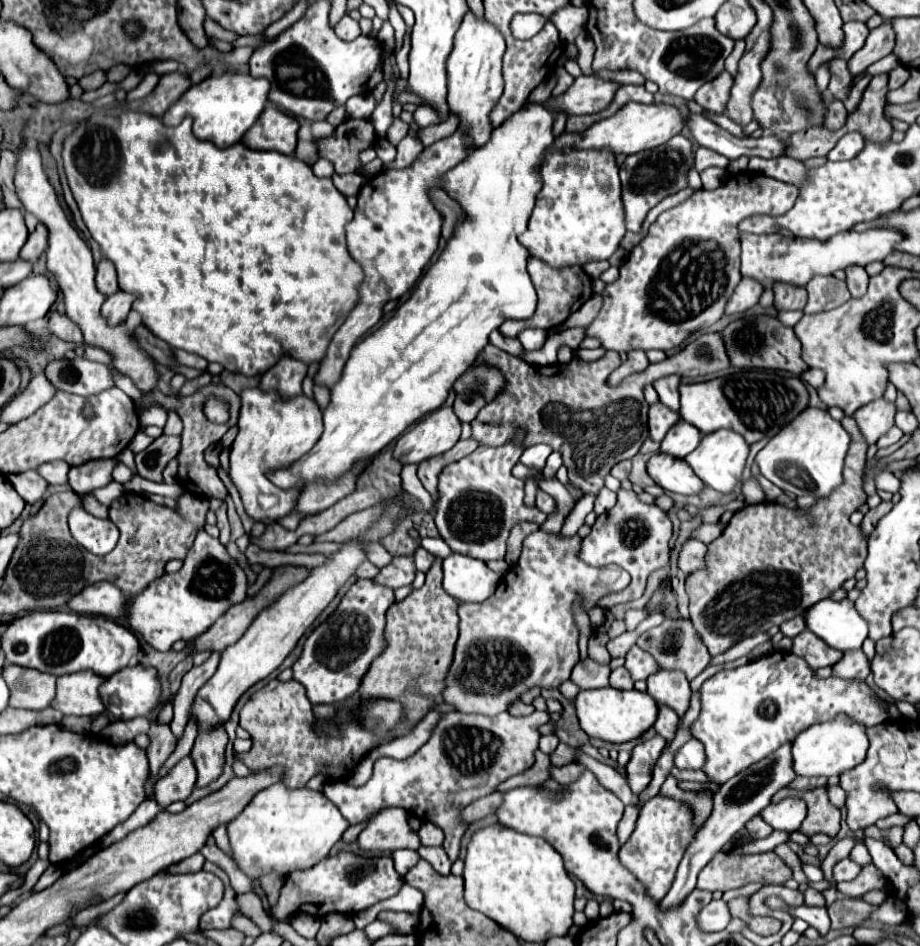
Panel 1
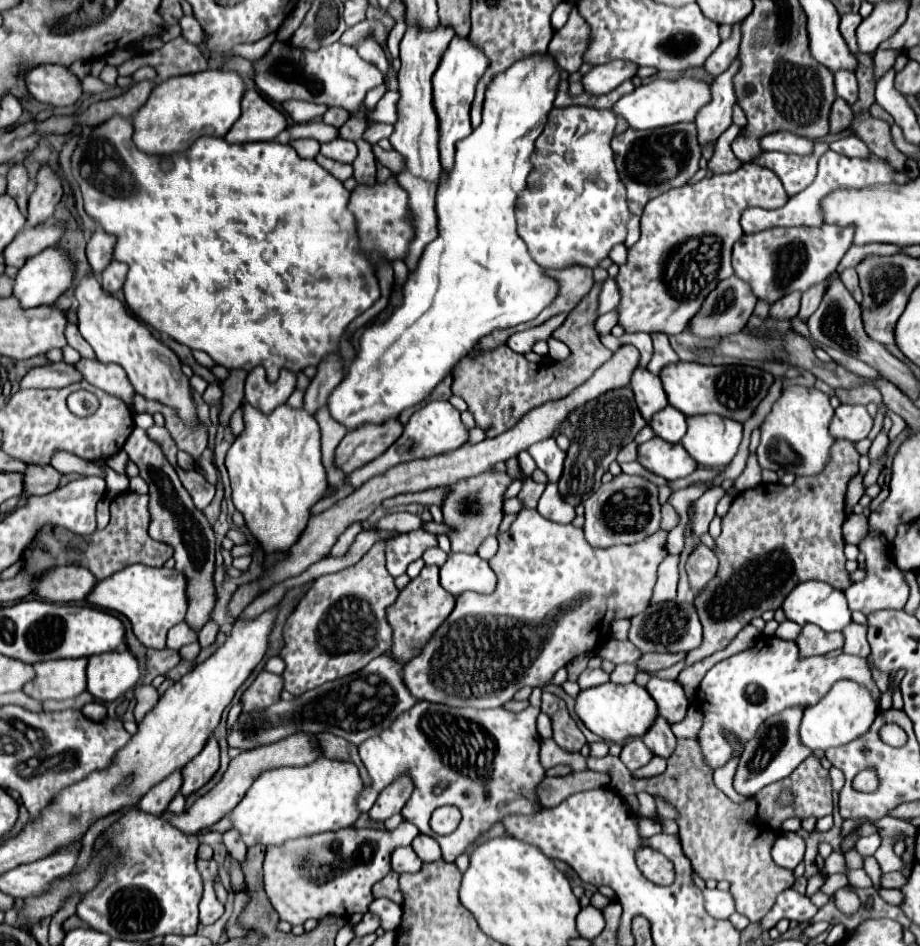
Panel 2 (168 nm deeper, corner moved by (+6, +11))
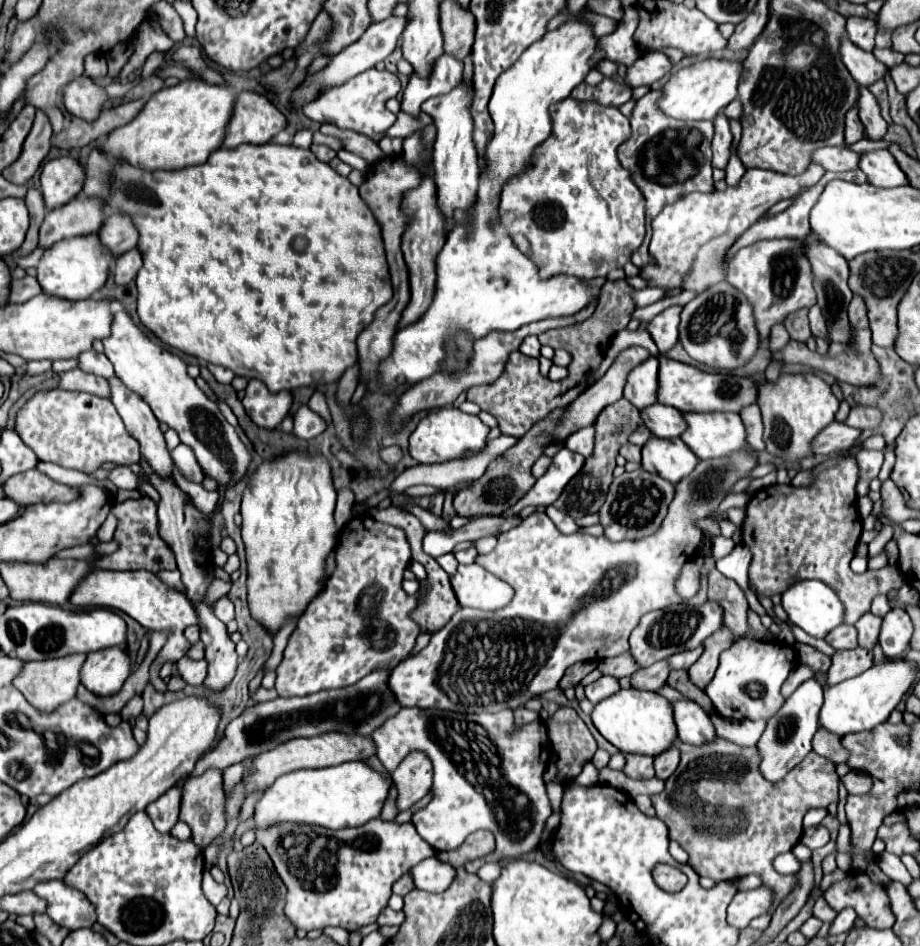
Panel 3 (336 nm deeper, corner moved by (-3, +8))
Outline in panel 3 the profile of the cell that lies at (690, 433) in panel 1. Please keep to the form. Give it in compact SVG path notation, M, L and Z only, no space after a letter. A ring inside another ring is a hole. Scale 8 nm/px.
M658 402L648 406L648 410L642 410L640 416L644 418L644 426L658 438L678 438L686 428L684 418L676 408Z

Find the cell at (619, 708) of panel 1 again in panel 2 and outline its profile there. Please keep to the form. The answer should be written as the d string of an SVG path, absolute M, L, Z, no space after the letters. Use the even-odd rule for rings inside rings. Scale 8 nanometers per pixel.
M605 683L597 687L589 687L585 691L579 691L575 699L575 713L585 723L589 731L599 735L603 741L623 741L627 737L643 737L645 731L651 727L651 723L657 717L655 703L645 687L639 687L637 683L627 685L615 685Z

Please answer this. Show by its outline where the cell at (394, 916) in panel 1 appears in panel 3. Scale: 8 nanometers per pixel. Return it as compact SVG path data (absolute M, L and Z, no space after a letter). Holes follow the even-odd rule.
M406 872L404 876L400 876L400 880L394 884L394 894L398 896L406 896L410 890L414 890L414 882L412 882L412 874Z

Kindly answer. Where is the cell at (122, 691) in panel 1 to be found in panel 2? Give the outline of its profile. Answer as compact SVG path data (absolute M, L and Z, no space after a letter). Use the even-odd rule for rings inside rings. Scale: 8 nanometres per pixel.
M127 649L93 655L87 665L87 691L97 701L117 701L141 679L139 661Z

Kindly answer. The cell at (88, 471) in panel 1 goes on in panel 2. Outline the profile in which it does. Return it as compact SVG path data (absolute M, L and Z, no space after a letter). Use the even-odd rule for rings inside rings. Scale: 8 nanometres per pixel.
M97 461L97 465L105 471L105 482L107 487L106 497L112 500L119 496L119 493L128 491L129 479L125 474L119 474L110 469L105 461Z

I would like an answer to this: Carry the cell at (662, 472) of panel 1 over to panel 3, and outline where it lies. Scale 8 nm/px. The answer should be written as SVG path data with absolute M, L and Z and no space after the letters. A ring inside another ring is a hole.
M652 436L642 446L642 468L662 476L672 484L688 476L696 464L698 464L696 454L692 454L692 450L688 450L688 446L680 438L660 440Z

